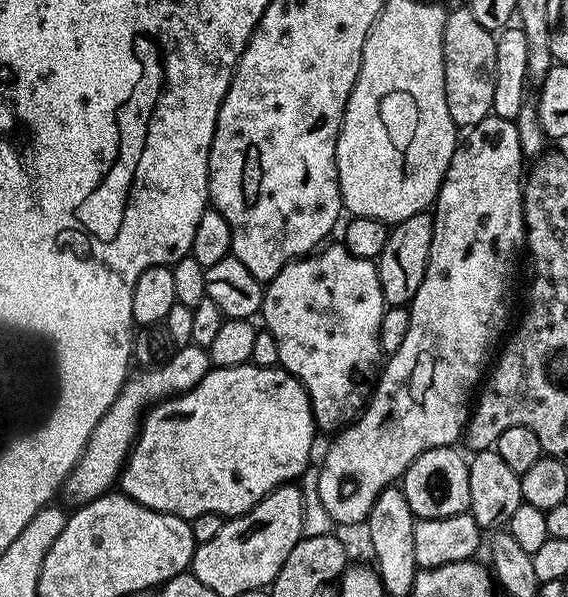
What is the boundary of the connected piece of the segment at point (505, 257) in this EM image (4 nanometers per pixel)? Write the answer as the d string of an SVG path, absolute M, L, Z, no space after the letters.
M490 115L482 118L465 136L468 137L465 140L463 137L450 158L444 183L434 201L430 258L422 286L418 286L418 294L414 294L408 308L410 324L406 338L402 346L387 357L388 365L386 360L368 405L357 420L335 433L333 440L336 441L318 465L318 497L337 525L363 525L375 499L384 488L393 487L403 477L418 454L455 445L463 437L468 427L470 401L481 387L489 363L488 343L501 339L500 331L508 320L508 279L512 276L516 255L519 252L521 255L526 244L522 183L526 157L520 148L515 120Z

